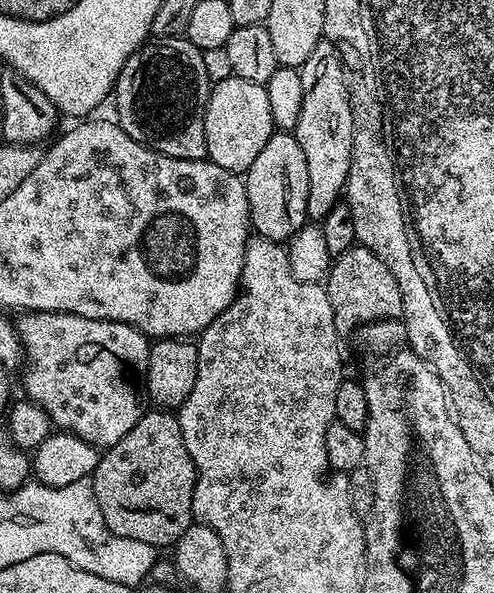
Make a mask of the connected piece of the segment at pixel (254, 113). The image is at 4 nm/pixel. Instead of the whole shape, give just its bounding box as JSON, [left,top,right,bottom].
[204,74,274,173]

